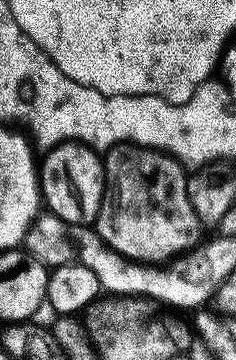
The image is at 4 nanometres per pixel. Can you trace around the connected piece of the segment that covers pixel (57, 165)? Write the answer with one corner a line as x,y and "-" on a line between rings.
58,144
43,153
38,164
42,204
51,215
71,224
92,226
104,197
104,161
97,149
86,144

